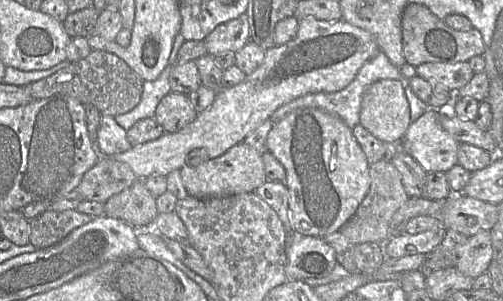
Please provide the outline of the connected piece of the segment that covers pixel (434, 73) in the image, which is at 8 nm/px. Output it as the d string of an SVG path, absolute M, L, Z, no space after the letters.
M469 61L453 64L423 63L416 68L416 74L433 83L444 85L454 93L466 86L475 75Z

